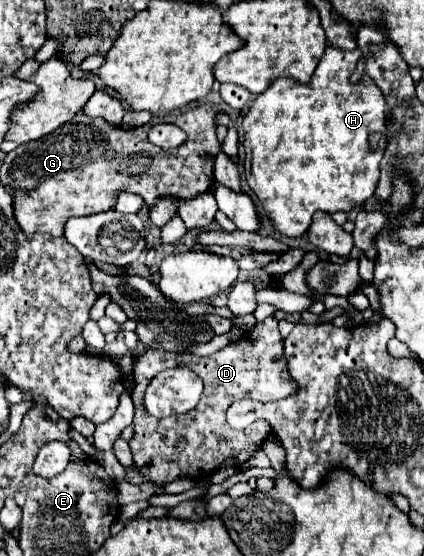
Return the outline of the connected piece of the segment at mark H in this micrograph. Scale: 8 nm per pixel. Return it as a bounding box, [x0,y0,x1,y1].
[243,47,385,237]

